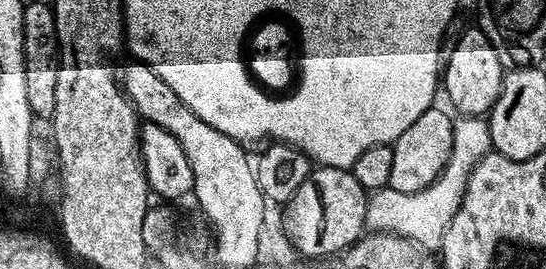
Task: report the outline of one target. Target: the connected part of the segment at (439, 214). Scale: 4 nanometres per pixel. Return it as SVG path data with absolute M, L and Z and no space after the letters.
M469 115L455 119L453 149L445 169L425 189L417 193L397 193L397 189L385 186L380 191L370 192L365 209L364 228L368 232L388 231L401 237L409 237L425 248L442 248L445 229L457 213L465 197L471 171L492 150L491 124L486 118Z

